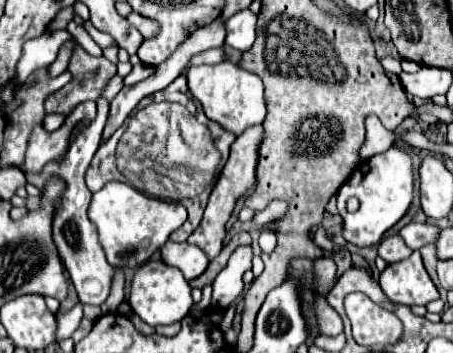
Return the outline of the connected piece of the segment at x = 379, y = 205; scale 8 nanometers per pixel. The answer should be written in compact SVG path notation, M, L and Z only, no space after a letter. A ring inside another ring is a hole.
M392 146L388 152L378 154L370 160L362 162L360 166L356 166L352 176L338 190L336 198L338 198L338 212L344 220L342 236L346 238L346 242L350 242L358 248L368 248L368 246L378 244L380 238L384 236L384 232L388 228L392 228L406 214L406 210L412 204L412 198L414 198L412 158L404 150ZM350 196L356 196L360 200L360 208L354 214L350 214L346 210L346 200Z

